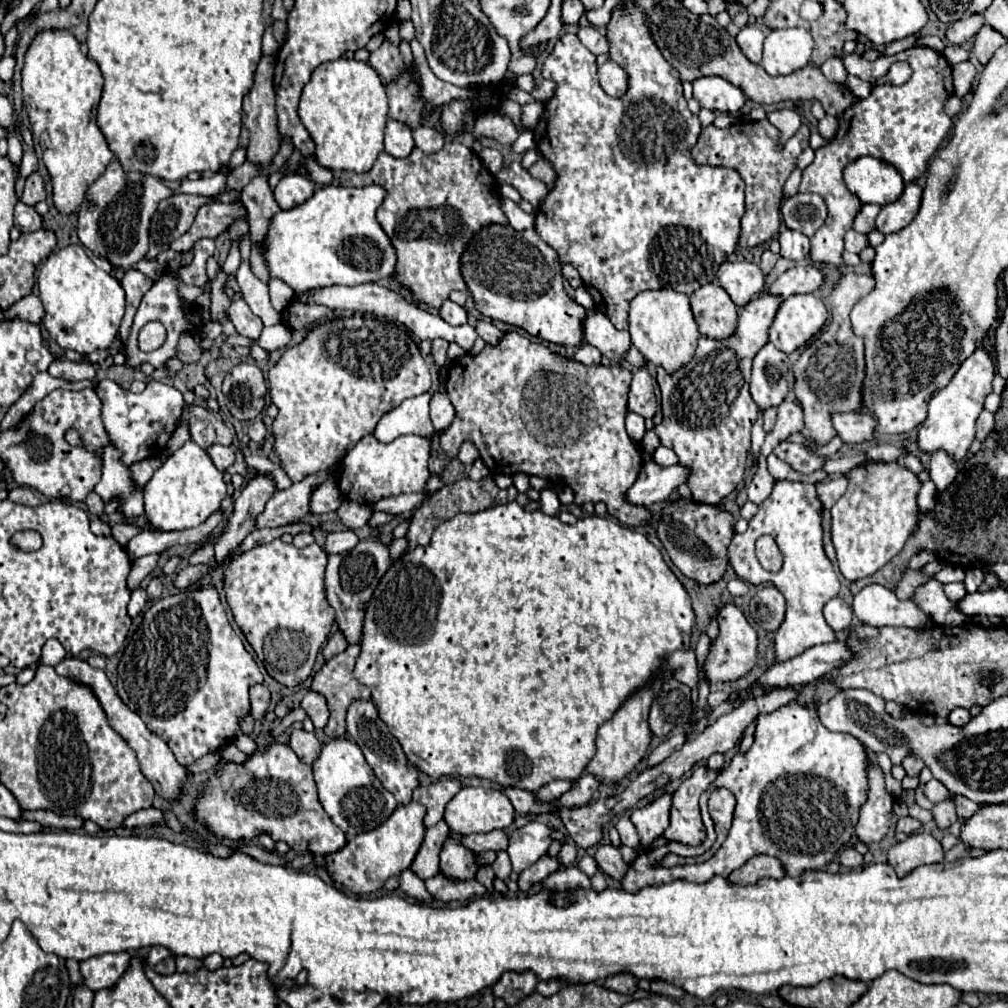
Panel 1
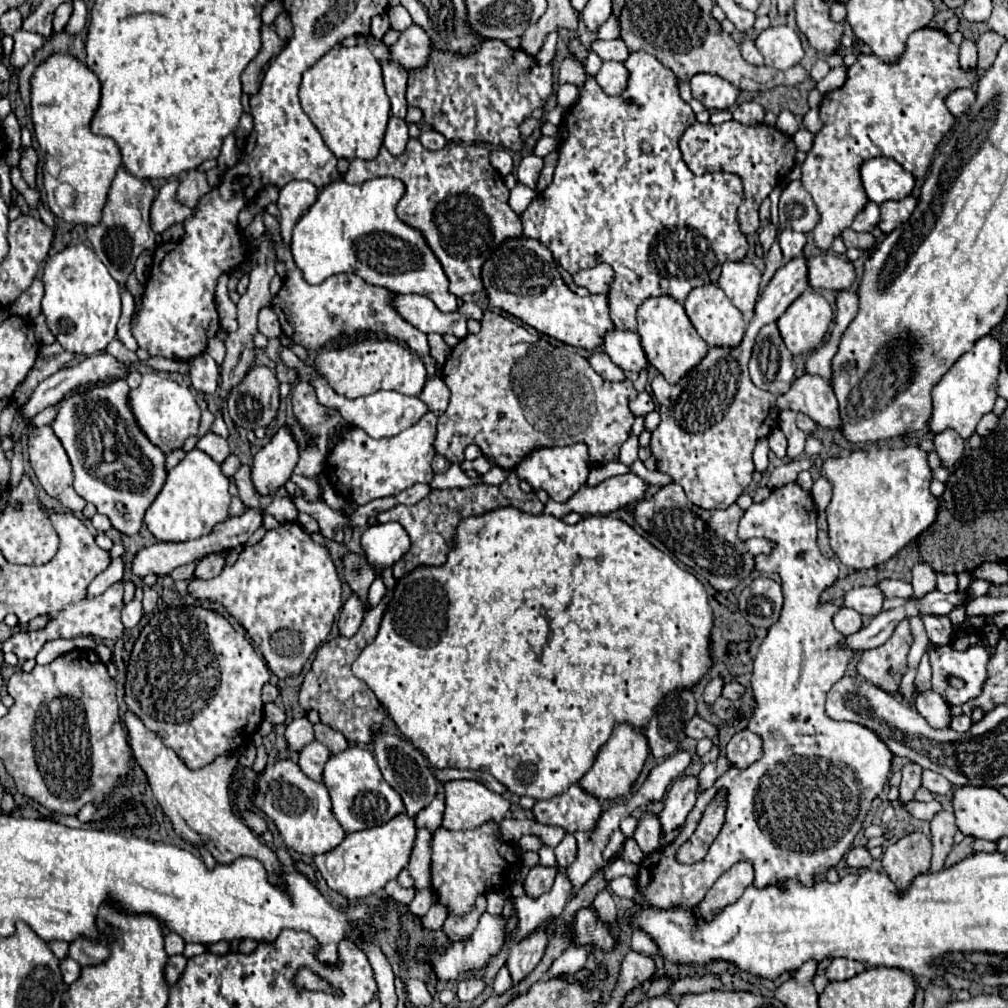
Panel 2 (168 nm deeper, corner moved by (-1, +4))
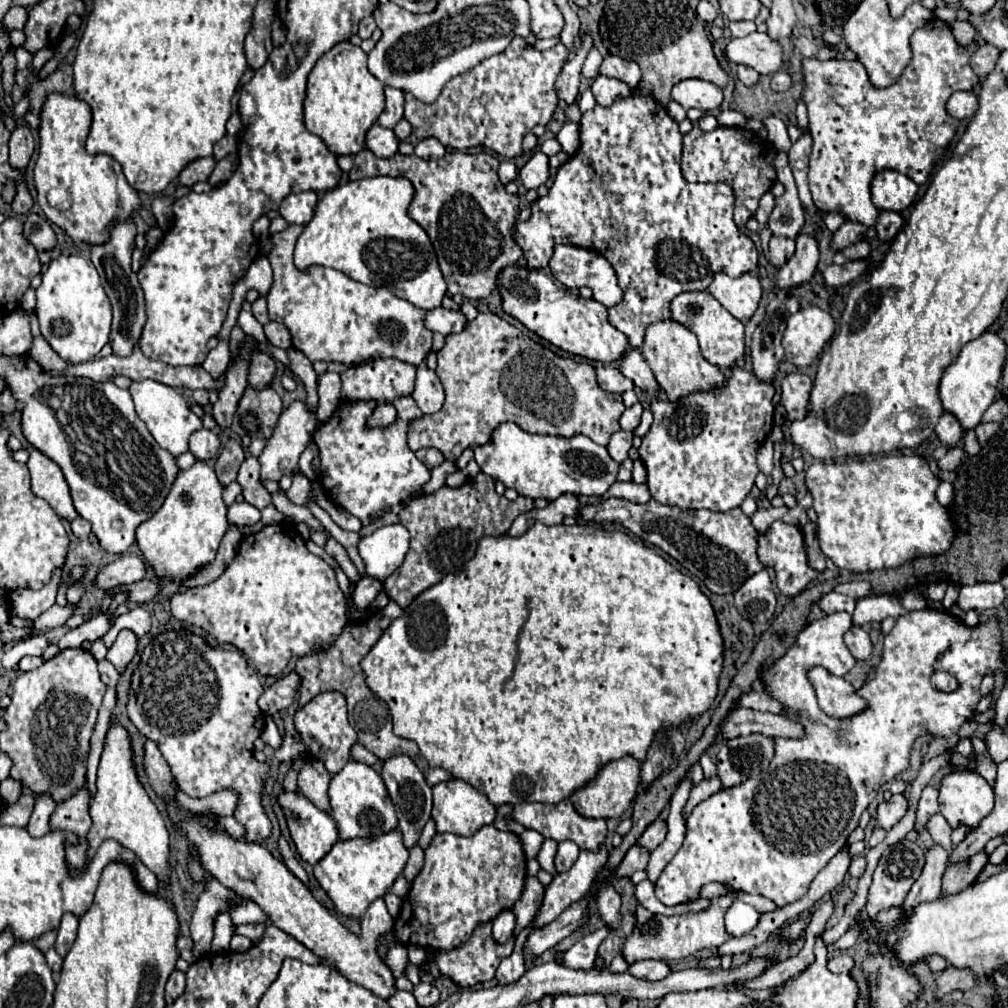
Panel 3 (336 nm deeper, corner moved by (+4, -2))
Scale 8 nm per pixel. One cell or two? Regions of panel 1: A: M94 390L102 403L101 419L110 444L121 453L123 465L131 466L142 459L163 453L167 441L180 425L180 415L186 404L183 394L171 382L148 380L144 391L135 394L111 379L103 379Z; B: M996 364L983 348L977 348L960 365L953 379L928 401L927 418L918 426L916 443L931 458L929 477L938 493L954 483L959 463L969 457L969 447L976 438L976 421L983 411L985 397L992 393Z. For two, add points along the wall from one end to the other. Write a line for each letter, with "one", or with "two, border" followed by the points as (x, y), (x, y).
A: one
B: two, border (929, 455), (936, 450), (943, 450), (958, 463)

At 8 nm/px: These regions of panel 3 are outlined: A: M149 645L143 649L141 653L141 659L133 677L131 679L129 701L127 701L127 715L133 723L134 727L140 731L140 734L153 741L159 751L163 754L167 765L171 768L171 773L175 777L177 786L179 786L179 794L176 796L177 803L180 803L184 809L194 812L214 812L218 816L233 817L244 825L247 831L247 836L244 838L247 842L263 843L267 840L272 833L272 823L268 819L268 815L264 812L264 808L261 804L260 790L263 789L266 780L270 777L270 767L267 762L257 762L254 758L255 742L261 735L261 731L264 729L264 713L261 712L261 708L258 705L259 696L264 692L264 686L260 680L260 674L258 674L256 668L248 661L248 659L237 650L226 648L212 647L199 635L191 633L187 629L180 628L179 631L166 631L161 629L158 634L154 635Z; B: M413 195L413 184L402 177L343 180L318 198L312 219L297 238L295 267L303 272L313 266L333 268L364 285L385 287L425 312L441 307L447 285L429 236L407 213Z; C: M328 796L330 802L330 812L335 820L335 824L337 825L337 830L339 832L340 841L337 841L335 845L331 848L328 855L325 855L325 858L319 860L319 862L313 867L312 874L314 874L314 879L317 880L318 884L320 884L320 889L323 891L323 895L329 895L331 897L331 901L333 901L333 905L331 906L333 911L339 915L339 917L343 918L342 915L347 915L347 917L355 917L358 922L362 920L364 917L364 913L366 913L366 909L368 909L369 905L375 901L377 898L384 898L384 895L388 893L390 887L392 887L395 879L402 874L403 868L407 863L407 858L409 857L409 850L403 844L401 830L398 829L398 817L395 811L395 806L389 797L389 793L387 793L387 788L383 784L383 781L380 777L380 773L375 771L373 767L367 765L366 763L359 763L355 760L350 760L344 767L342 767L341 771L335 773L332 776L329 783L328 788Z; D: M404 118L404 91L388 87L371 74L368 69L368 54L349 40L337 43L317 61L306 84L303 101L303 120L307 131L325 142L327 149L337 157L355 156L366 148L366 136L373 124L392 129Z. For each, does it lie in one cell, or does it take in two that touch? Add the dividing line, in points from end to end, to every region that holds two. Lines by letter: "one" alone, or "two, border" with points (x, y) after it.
A: two, border (180, 791), (192, 797), (201, 797), (221, 788), (233, 788), (239, 796), (234, 815)
B: one
C: two, border (397, 828), (376, 836), (340, 840)
D: two, border (385, 86), (383, 88), (385, 102), (382, 111), (376, 119), (376, 123)

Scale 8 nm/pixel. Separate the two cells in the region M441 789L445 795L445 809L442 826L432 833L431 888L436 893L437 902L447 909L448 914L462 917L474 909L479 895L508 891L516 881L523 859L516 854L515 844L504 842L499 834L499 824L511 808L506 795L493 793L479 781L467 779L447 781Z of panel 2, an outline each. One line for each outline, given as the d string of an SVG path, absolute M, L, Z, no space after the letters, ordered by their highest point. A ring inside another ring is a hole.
M452 780L441 785L445 795L445 809L442 826L449 830L465 831L480 827L488 822L500 824L502 819L509 815L510 802L503 794L493 793L479 781Z
M496 822L465 831L440 826L432 833L431 848L432 891L436 893L437 902L455 917L470 913L479 895L508 891L523 865L522 857L516 854L515 844L506 843L500 837L499 824Z

